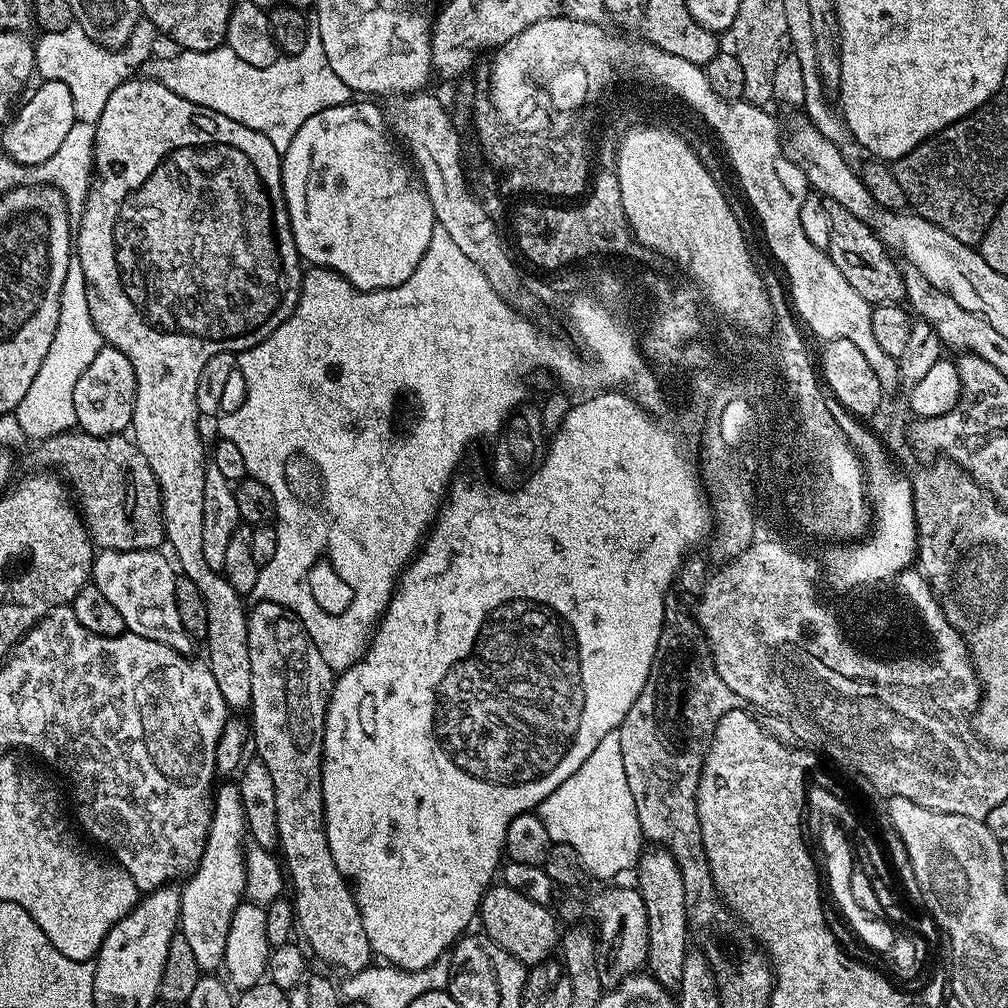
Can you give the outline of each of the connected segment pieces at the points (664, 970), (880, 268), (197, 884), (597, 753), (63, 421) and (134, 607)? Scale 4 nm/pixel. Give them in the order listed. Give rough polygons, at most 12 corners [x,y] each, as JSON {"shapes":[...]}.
{"shapes":[[[672,855],[638,860],[647,967],[680,986],[690,951],[686,890]],[[824,200],[828,257],[868,303],[905,299],[901,269],[865,220]],[[219,785],[199,866],[180,893],[180,934],[201,973],[224,962],[243,901],[247,824]],[[619,731],[539,804],[589,877],[637,863]],[[79,258],[50,350],[14,413],[33,442],[77,427],[74,386],[104,340]],[[151,548],[95,553],[90,580],[127,631],[188,654],[178,572]]]}

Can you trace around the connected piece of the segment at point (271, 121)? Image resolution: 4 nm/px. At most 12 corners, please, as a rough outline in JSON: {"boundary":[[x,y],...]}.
{"boundary":[[322,34],[266,69],[227,46],[143,71],[282,154],[306,118],[354,96]]}

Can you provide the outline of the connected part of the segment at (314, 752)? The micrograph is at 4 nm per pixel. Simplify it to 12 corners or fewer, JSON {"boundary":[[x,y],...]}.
{"boundary":[[248,612],[250,727],[311,955],[374,960],[324,825],[334,672],[303,622]]}

